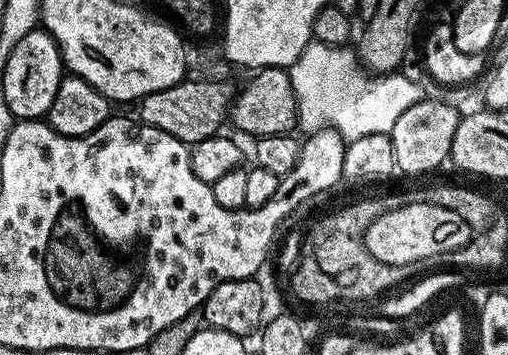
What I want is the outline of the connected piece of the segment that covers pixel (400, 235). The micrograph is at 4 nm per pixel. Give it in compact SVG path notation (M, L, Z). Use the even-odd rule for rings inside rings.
M421 202L389 210L384 212L384 216L372 220L366 230L365 240L368 252L376 260L389 266L406 268L409 262L422 264L428 256L464 248L472 241L472 231L464 216L456 216L456 212L436 204Z

